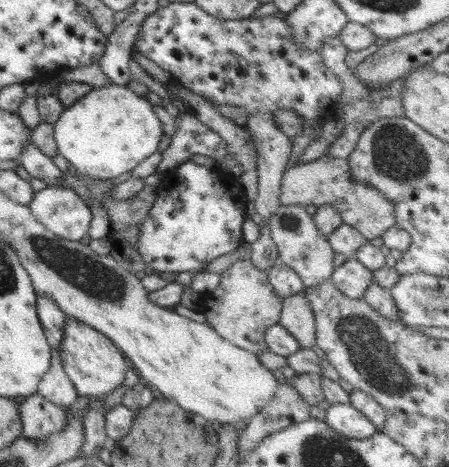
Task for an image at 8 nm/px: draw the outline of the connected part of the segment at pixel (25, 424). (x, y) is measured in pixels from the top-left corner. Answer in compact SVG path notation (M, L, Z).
M37 392L27 396L19 404L19 415L22 436L31 441L41 441L51 434L60 432L67 421L67 415L61 407Z

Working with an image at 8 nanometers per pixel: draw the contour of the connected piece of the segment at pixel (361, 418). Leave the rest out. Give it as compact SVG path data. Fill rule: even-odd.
M333 404L326 411L325 423L335 433L348 438L362 440L378 432L368 417L357 408L348 404Z

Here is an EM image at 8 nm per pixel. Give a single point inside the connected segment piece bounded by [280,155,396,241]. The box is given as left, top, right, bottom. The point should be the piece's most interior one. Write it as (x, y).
(327, 181)

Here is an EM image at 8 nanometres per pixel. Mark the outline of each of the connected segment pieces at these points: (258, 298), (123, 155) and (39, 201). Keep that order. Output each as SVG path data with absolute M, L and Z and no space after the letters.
M250 259L238 260L233 263L227 270L220 274L219 285L210 290L210 292L201 293L204 300L204 314L207 324L210 325L224 340L230 341L237 348L242 348L254 355L260 355L268 351L266 346L265 334L267 328L279 322L282 310L283 298L269 284L266 271L259 271L253 266Z
M113 83L88 92L65 109L53 127L58 154L83 176L102 180L130 173L158 151L160 139L165 135L146 96L138 96L126 85Z
M50 187L36 191L27 208L54 235L71 241L87 236L92 212L72 189Z

